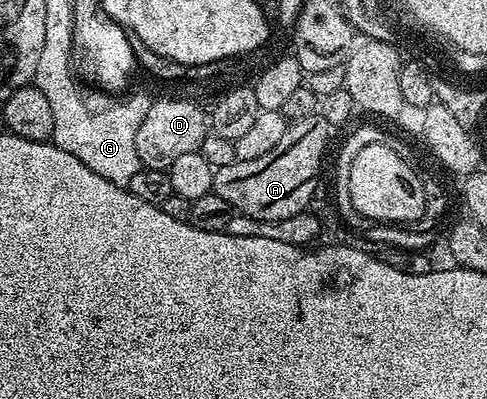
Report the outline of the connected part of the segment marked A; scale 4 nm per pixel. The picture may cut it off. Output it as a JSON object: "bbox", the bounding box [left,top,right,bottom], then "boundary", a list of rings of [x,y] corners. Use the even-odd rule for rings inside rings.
{"bbox":[212,115,332,221],"boundary":[[[315,115],[293,122],[288,133],[289,140],[268,151],[268,155],[260,155],[260,159],[236,159],[228,163],[228,167],[214,170],[212,191],[230,204],[235,214],[261,221],[279,221],[309,206],[306,204],[314,197],[313,181],[322,169],[332,127],[321,115]]]}

